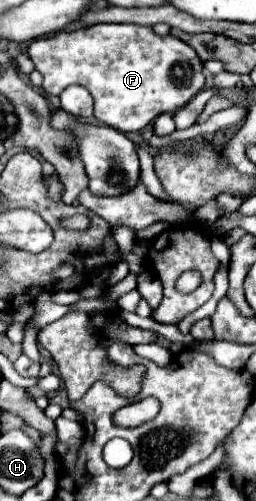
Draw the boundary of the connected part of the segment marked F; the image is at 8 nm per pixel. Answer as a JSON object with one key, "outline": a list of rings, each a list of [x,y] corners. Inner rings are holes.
{"outline":[[[91,25],[77,31],[61,31],[53,37],[35,39],[29,45],[29,57],[35,69],[43,75],[43,89],[49,95],[59,95],[69,85],[83,85],[95,99],[95,119],[121,133],[141,131],[145,125],[161,113],[175,113],[179,107],[189,103],[205,85],[203,63],[197,53],[183,41],[165,35],[159,37],[151,27],[141,25]]]}

